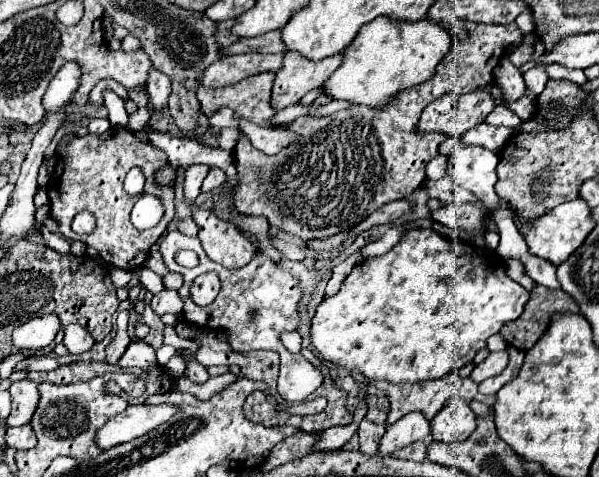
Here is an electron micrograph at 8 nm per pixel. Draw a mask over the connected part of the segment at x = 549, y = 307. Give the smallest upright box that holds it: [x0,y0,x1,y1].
[499,286,579,352]

